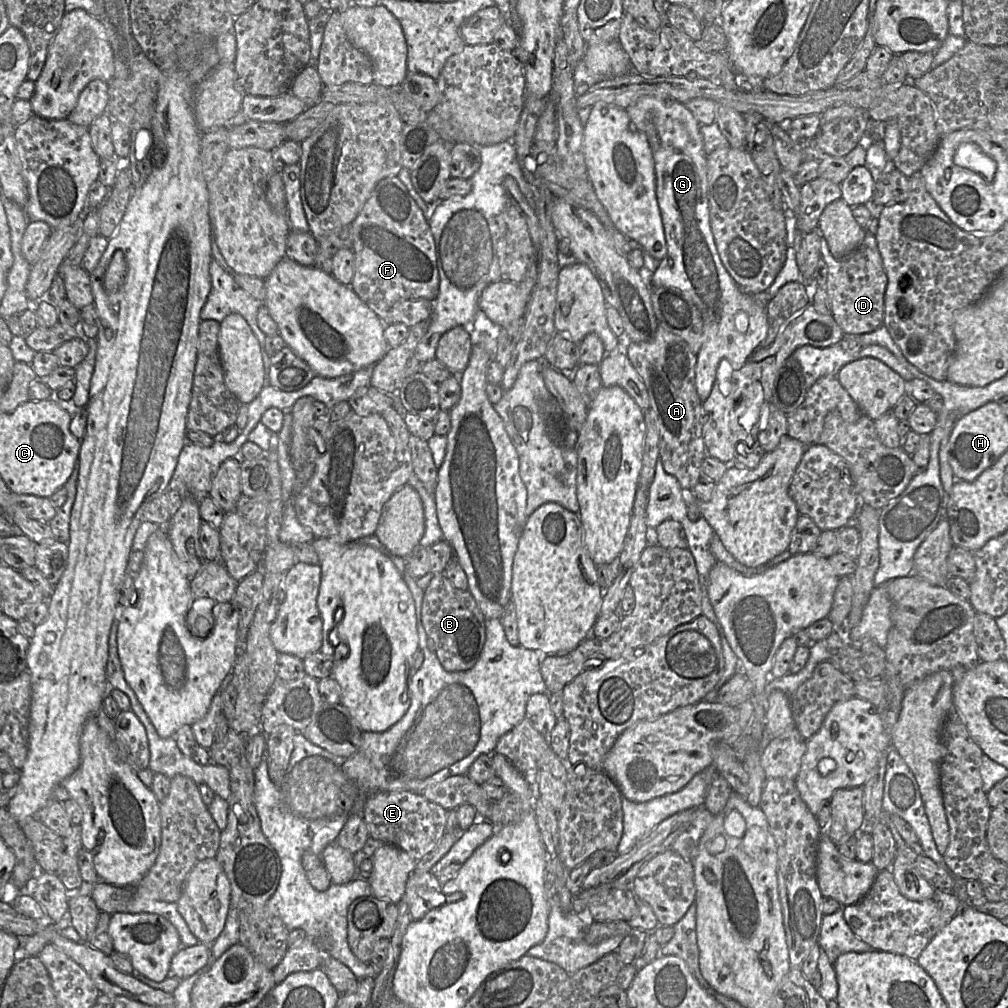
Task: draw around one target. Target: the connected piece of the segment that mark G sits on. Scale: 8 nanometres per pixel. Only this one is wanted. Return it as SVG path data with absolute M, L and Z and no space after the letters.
M645 96L625 110L636 129L645 133L648 138L654 159L656 197L667 242L667 255L651 275L650 286L675 288L681 291L702 316L702 346L697 354L695 385L700 400L704 402L712 391L720 361L727 359L733 370L739 370L767 338L769 323L766 304L771 297L767 295L767 290L760 294L743 292L721 261L711 229L707 154L700 132L701 124L684 104L674 99Z

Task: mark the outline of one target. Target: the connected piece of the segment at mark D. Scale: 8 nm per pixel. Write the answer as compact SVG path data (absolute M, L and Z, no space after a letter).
M867 232L862 243L841 259L833 257L826 239L822 237L821 255L828 266L826 291L831 302L832 315L843 332L861 335L882 326L888 279L875 235Z

